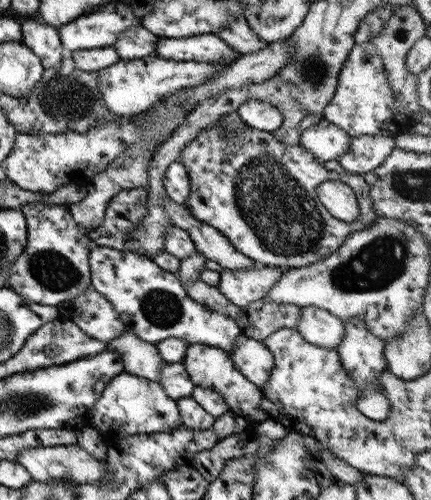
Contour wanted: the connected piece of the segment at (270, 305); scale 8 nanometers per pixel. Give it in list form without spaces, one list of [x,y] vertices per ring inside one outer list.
[[[266,299],[255,300],[243,306],[243,317],[233,318],[243,335],[261,341],[275,330],[295,328],[299,307],[295,304],[275,303]]]

